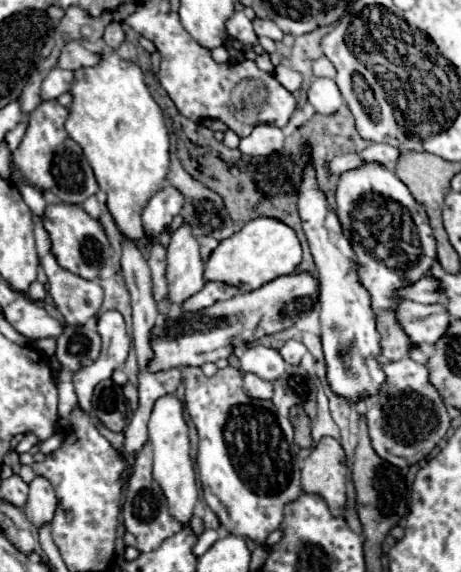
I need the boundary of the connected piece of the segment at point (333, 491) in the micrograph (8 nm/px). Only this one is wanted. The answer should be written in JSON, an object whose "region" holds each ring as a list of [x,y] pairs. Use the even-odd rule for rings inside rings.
{"region":[[[323,437],[305,459],[301,469],[301,487],[305,493],[321,495],[335,517],[343,515],[345,507],[345,451],[333,437]]]}

